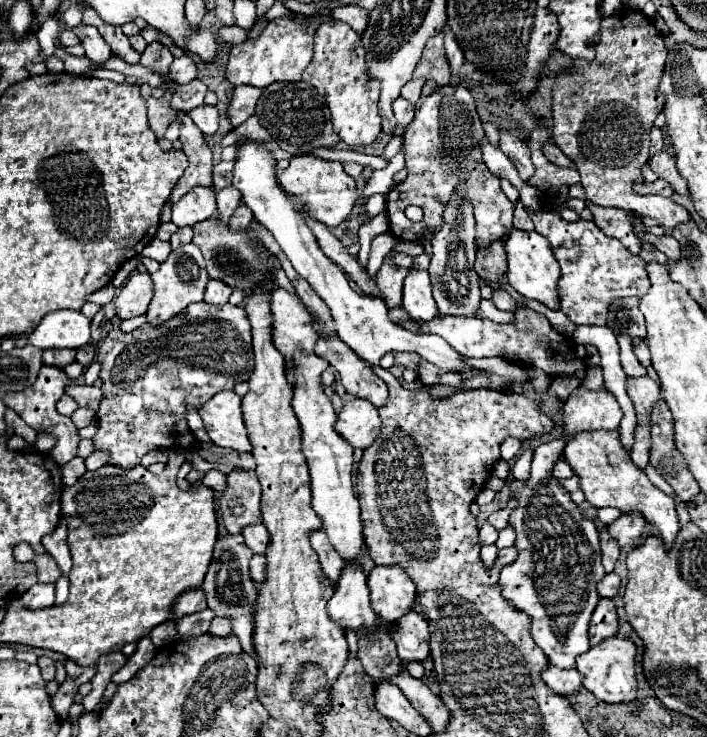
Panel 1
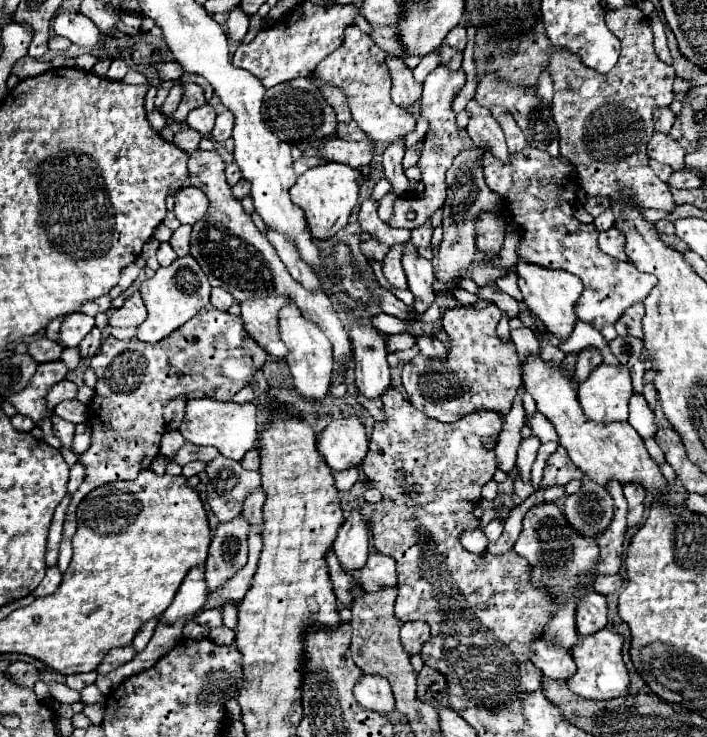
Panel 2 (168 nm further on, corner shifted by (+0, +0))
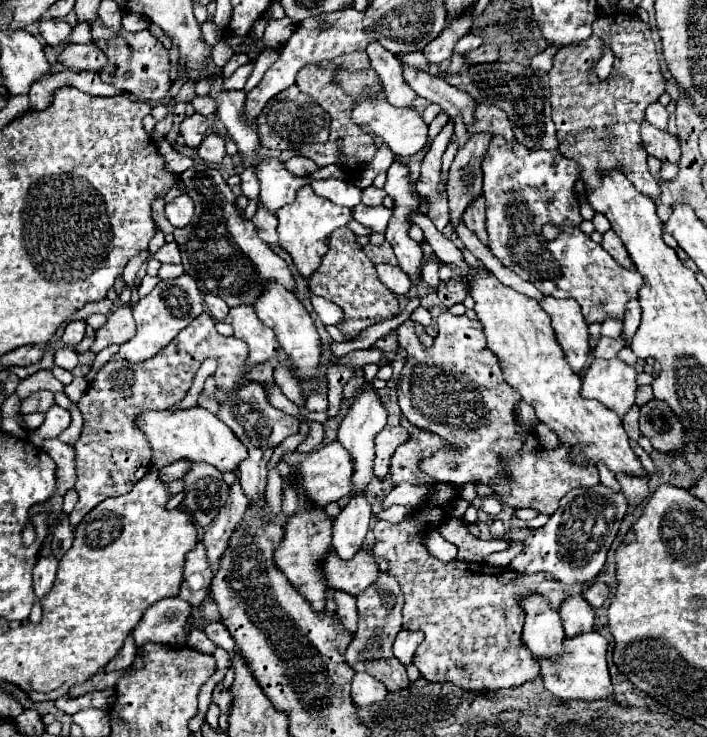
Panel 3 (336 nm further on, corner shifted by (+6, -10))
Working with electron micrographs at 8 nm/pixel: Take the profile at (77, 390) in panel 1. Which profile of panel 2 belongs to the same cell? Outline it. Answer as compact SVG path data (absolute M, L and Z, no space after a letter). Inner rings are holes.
M62 380L58 382L56 386L52 386L52 390L48 390L46 394L46 402L48 402L48 408L54 410L54 406L62 400L72 400L76 398L76 384L70 382L70 380Z

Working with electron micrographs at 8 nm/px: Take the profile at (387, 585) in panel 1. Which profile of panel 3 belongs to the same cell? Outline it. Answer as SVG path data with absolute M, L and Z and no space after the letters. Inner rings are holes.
M366 550L358 552L352 560L340 560L336 552L330 552L324 560L324 576L330 588L358 596L380 576L380 568Z

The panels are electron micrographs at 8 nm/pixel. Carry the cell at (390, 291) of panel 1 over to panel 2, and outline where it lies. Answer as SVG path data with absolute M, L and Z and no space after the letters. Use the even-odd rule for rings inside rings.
M396 244L390 248L390 252L386 254L386 258L382 260L382 270L384 270L384 276L386 280L396 286L396 288L406 288L408 282L406 282L406 274L404 274L404 268L402 268L402 244Z

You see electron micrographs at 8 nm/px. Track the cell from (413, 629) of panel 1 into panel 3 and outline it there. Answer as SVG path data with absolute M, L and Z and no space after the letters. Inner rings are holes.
M400 630L394 642L394 656L402 662L402 664L410 664L412 656L416 652L416 648L422 644L424 636L422 632L410 632L410 630Z

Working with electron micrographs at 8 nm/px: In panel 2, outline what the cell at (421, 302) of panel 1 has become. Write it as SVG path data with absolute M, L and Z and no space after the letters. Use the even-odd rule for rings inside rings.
M412 240L404 242L404 256L402 256L402 266L406 270L408 278L408 288L414 294L414 310L416 312L426 312L430 304L434 302L434 272L432 272L432 262L422 258L414 246Z

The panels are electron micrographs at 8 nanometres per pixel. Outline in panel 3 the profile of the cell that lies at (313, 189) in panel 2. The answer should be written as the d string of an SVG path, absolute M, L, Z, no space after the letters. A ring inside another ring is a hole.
M310 186L300 188L298 194L296 194L296 200L292 204L282 206L282 210L278 210L276 216L278 216L278 238L280 238L278 242L292 256L296 268L306 278L310 276L310 272L314 272L314 268L320 266L320 258L328 250L330 234L336 228L342 228L352 220L350 208L336 206L328 198L314 194L314 190Z

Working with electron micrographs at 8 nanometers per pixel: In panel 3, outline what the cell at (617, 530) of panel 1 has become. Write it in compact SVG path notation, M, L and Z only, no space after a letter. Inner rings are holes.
M616 476L616 480L622 486L622 494L626 496L626 502L630 508L638 508L644 498L648 498L648 478L638 478L638 476Z

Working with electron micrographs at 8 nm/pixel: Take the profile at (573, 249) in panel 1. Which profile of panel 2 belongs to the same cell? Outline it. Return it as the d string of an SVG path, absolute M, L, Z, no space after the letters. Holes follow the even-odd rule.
M526 146L520 154L510 154L510 162L500 162L494 154L484 154L484 176L486 184L492 192L500 194L504 198L504 214L512 220L514 226L522 230L520 234L520 246L516 250L518 258L524 258L524 262L532 262L536 266L544 268L558 268L572 272L582 278L584 292L576 304L576 314L582 322L590 322L596 328L604 328L606 324L616 324L616 318L624 314L628 306L634 306L636 302L642 302L646 294L656 286L656 278L652 274L640 272L632 262L620 262L608 254L604 254L598 248L598 230L594 224L582 224L572 214L572 194L578 190L578 176L572 162L558 156L552 158L544 150L536 150L532 146Z

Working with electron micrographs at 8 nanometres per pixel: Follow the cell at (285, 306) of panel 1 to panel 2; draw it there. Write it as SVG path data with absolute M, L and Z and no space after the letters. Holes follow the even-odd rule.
M268 296L240 302L240 318L248 334L272 356L284 358L286 346L278 332L278 310L288 304L286 296Z

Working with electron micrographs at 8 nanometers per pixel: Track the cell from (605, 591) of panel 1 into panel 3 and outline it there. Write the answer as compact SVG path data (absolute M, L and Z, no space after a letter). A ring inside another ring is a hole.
M596 582L596 584L594 584L592 588L588 588L582 596L588 600L590 606L600 608L600 606L606 602L606 598L610 596L610 588L608 588L608 584L604 584L604 582Z

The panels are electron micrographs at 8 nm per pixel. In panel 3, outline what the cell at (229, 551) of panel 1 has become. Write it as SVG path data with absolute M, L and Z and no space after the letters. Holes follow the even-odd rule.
M238 480L230 486L230 500L226 506L220 510L220 514L214 518L212 524L204 528L204 546L206 546L206 556L210 566L218 566L222 554L228 548L230 536L238 528L238 524L244 520L244 514L248 510L248 500L242 496L242 488Z

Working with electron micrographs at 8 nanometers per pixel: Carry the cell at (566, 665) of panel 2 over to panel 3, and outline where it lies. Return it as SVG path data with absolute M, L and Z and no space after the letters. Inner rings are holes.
M538 594L526 596L522 600L522 608L526 610L526 624L522 634L524 646L538 660L556 660L564 652L566 640L558 612L554 612Z

